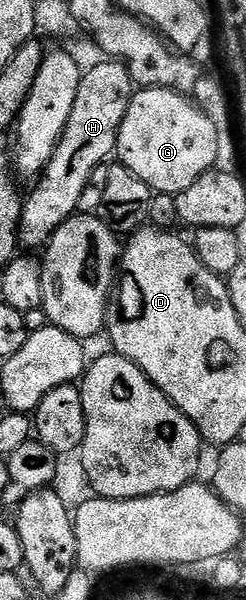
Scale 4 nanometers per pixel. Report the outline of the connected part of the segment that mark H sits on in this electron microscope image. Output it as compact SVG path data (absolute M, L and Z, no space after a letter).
M102 59L99 65L87 68L80 79L80 91L76 91L76 103L72 107L72 115L68 115L68 123L64 127L58 145L52 151L52 159L46 164L41 177L37 178L34 190L24 197L22 207L22 223L20 226L20 241L23 246L41 250L49 245L50 237L61 227L69 217L78 213L80 195L88 186L92 171L103 162L109 162L115 156L118 148L120 127L124 123L124 115L130 106L130 99L136 92L134 81L125 65L117 59Z

